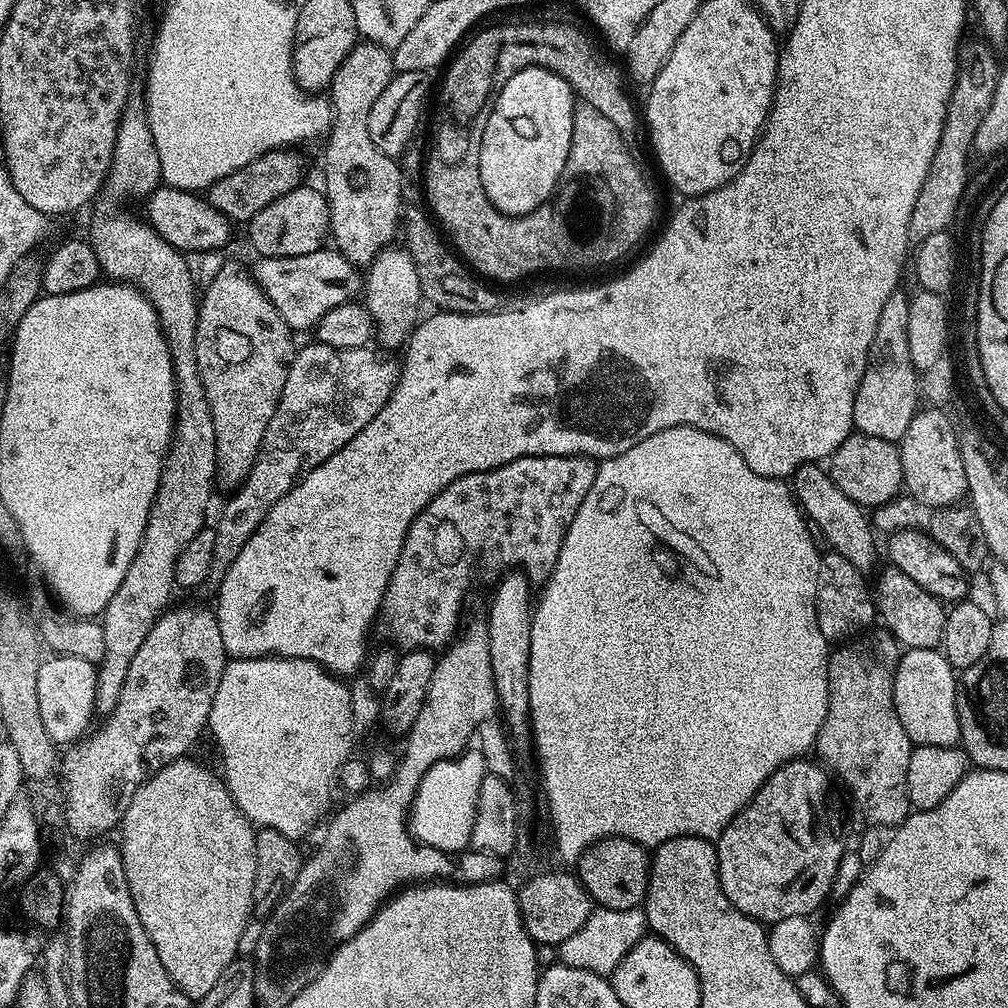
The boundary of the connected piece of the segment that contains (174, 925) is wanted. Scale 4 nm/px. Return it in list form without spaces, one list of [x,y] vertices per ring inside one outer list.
[[[181,758],[170,762],[162,770],[158,770],[134,794],[134,798],[123,805],[118,825],[120,841],[118,847],[122,866],[126,870],[126,882],[130,886],[130,898],[134,898],[134,910],[138,910],[142,926],[154,942],[158,950],[158,958],[162,958],[162,966],[166,966],[166,974],[193,1001],[198,1001],[210,990],[214,990],[214,982],[222,978],[222,970],[230,966],[230,962],[238,956],[238,938],[242,938],[242,930],[246,930],[249,920],[254,916],[252,895],[254,894],[254,874],[256,873],[256,833],[257,829],[244,817],[242,810],[234,802],[228,792],[228,786],[219,775],[216,776],[204,764],[193,758]]]

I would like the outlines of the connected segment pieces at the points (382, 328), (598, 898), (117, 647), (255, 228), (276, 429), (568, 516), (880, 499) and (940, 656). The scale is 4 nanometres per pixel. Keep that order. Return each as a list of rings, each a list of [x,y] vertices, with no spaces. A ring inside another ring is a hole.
[[[389,246],[382,249],[373,258],[372,263],[367,265],[362,288],[362,303],[372,314],[378,331],[378,340],[384,344],[390,343],[391,340],[407,341],[414,327],[412,308],[422,304],[418,266],[414,266],[414,258],[408,253],[407,248]],[[396,308],[400,308],[400,312],[396,312]]]
[[[606,836],[591,844],[578,861],[578,875],[582,886],[601,908],[630,910],[640,908],[648,894],[650,852],[645,845],[621,836]]]
[[[106,201],[104,208],[98,209],[92,220],[90,243],[100,263],[101,273],[109,281],[139,288],[158,314],[160,329],[168,340],[176,379],[176,427],[172,429],[172,444],[164,459],[158,494],[152,503],[138,554],[134,554],[134,562],[130,562],[130,570],[126,570],[126,578],[122,578],[118,594],[110,598],[102,613],[104,656],[96,674],[96,710],[100,714],[114,710],[124,689],[130,662],[134,662],[134,654],[138,654],[138,646],[142,646],[146,634],[150,634],[156,621],[169,607],[168,599],[176,588],[174,566],[178,566],[178,554],[186,550],[194,534],[205,528],[204,515],[208,512],[216,479],[214,423],[195,360],[196,280],[188,265],[189,257],[170,246],[166,238],[159,236],[137,216],[120,212],[114,201]]]
[[[301,186],[290,190],[282,194],[282,198],[270,202],[270,206],[258,210],[258,214],[254,214],[254,218],[247,221],[248,240],[257,257],[297,256],[325,247],[326,237],[330,232],[328,197],[319,187],[316,188]]]
[[[311,343],[295,353],[286,374],[281,400],[277,402],[277,409],[266,428],[256,462],[243,483],[231,493],[232,501],[225,506],[224,513],[214,521],[217,537],[240,536],[241,541],[248,540],[250,534],[258,530],[262,518],[270,514],[272,507],[294,487],[300,477],[326,462],[330,454],[342,450],[342,446],[346,446],[346,442],[350,442],[350,438],[354,438],[354,434],[363,430],[366,422],[370,422],[370,418],[386,406],[396,383],[400,381],[401,365],[397,361],[395,364],[388,356],[375,356],[371,347],[335,348],[329,344]]]
[[[523,456],[488,472],[471,472],[450,482],[450,486],[442,489],[414,518],[386,586],[382,624],[384,620],[392,635],[391,643],[404,650],[447,648],[461,627],[464,595],[479,560],[488,568],[519,570],[532,582],[547,580],[558,562],[566,530],[570,530],[574,514],[578,514],[582,498],[586,498],[590,486],[594,486],[597,467],[597,461],[587,456]]]
[[[853,431],[852,435],[834,450],[830,457],[832,480],[854,503],[865,510],[875,510],[896,496],[904,488],[900,449],[893,441],[868,436],[865,432]]]
[[[909,648],[903,653],[894,674],[894,710],[898,710],[898,722],[912,739],[913,745],[946,746],[960,744],[960,706],[958,703],[958,672],[944,653],[935,648]]]

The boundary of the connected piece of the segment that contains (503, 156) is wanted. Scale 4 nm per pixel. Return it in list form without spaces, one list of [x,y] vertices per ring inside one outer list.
[[[548,68],[518,70],[518,74],[514,74],[514,78],[506,82],[506,86],[502,86],[498,98],[492,104],[490,118],[482,134],[478,174],[482,178],[484,197],[503,216],[525,216],[548,203],[548,199],[556,191],[556,185],[559,184],[560,175],[568,161],[577,107],[576,93],[558,73]]]

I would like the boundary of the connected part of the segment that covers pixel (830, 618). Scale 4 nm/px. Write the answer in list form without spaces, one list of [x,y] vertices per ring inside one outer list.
[[[827,551],[820,561],[820,586],[816,593],[815,617],[818,618],[818,628],[829,642],[840,642],[866,629],[869,629],[876,620],[876,606],[869,583],[868,586],[863,578],[861,569],[854,567],[846,558],[834,551]]]

